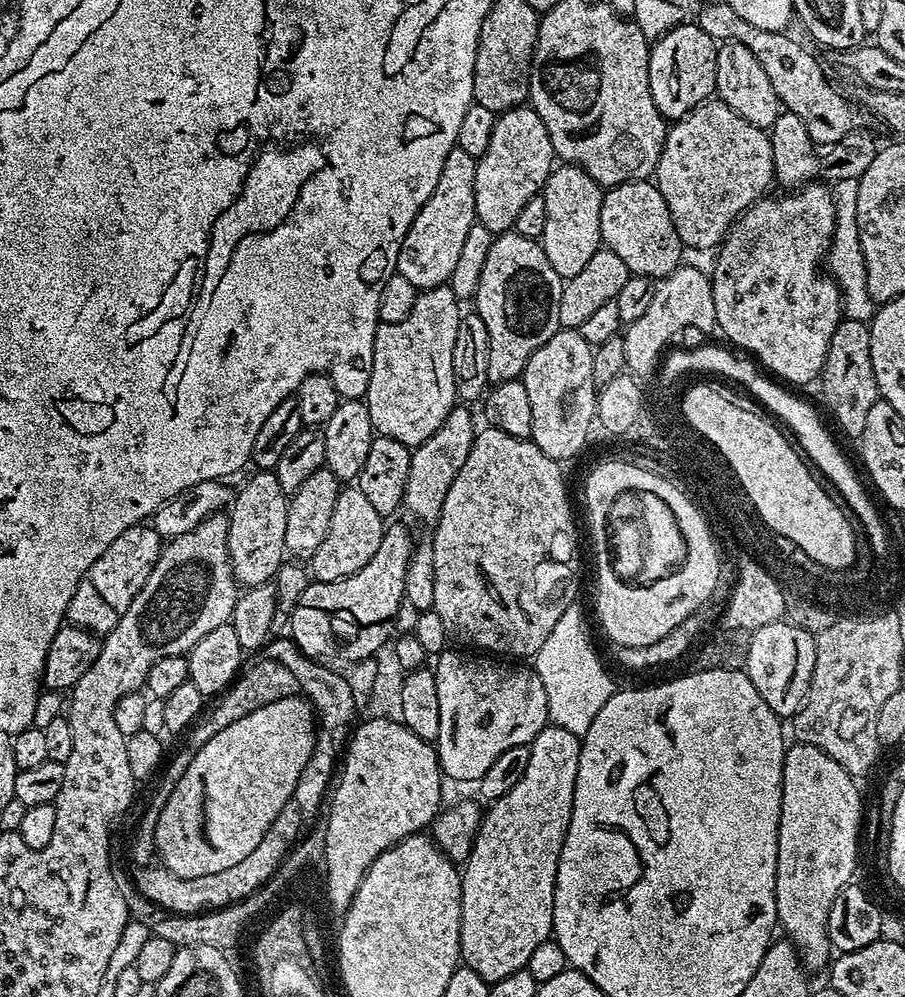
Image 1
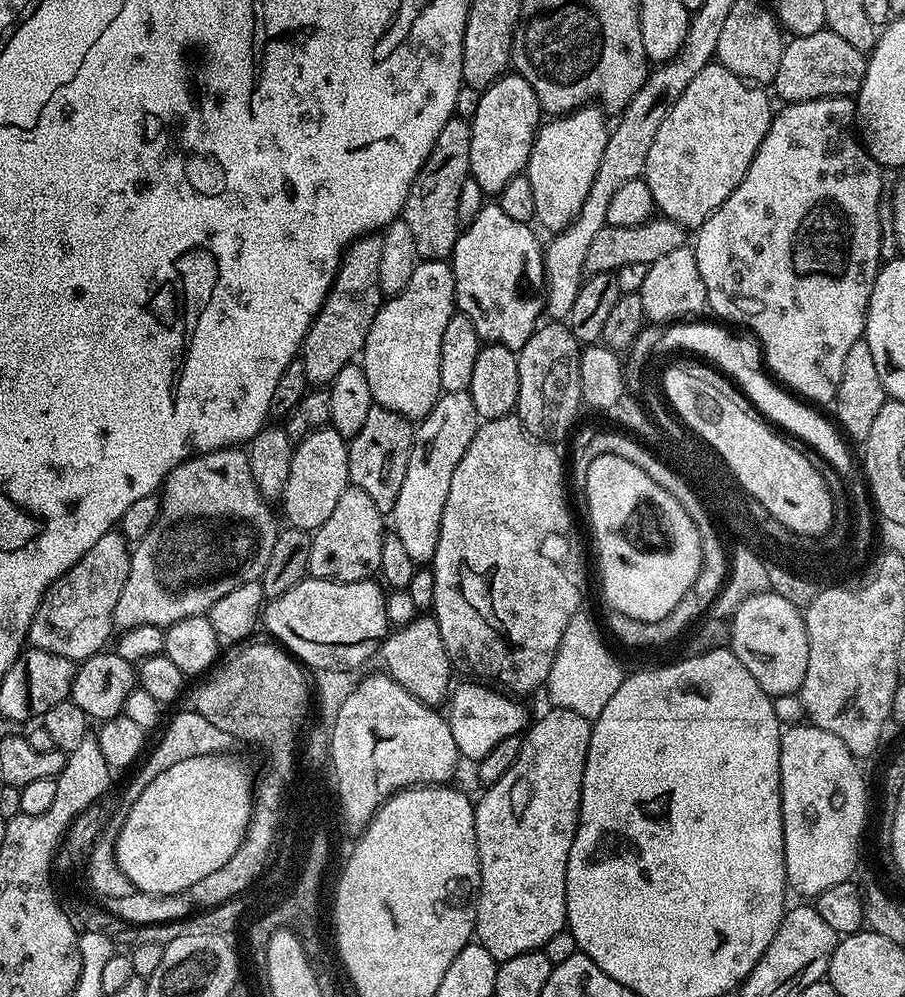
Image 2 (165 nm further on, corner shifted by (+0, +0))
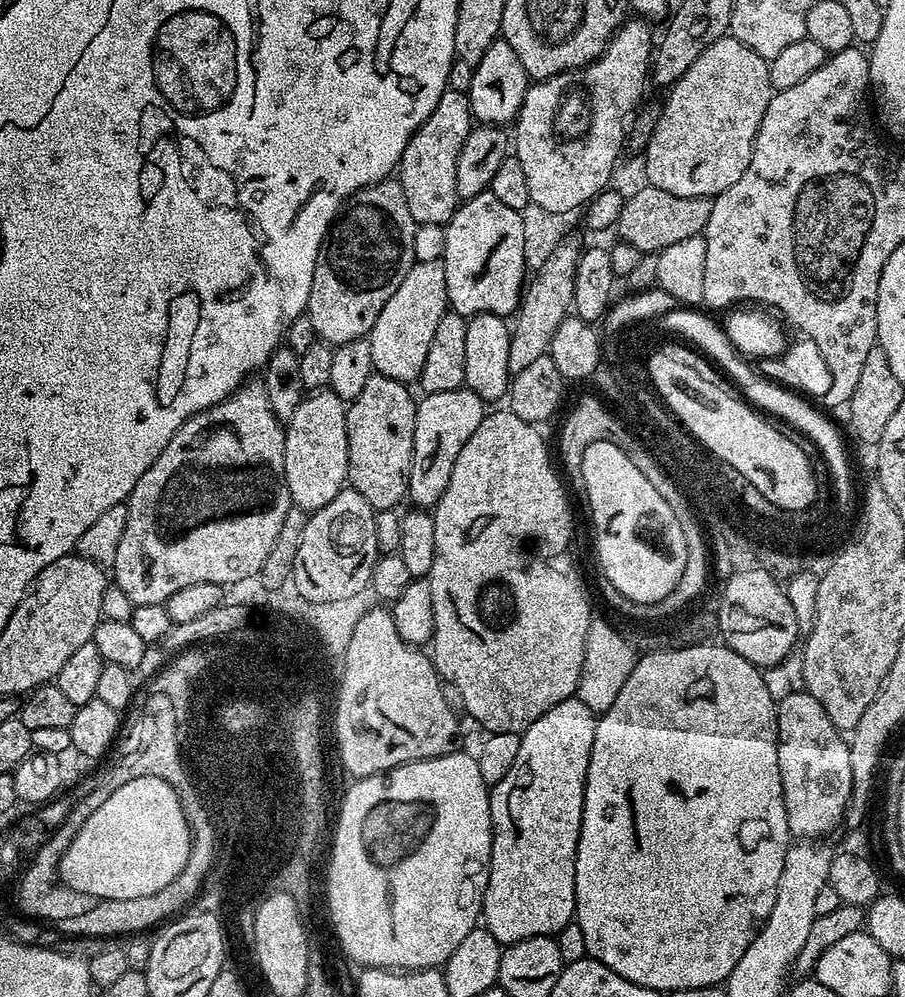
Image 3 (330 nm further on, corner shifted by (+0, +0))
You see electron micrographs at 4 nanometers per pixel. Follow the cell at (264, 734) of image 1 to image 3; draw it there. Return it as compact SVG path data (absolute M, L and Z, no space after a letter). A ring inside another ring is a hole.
M140 776L118 786L112 794L106 796L98 810L87 818L60 859L59 878L70 887L85 891L97 900L142 898L162 890L178 876L186 866L191 846L192 831L179 793L160 777Z

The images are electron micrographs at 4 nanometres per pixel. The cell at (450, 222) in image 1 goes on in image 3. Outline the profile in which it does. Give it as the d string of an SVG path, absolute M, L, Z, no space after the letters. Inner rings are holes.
M446 90L438 98L438 106L430 110L430 118L418 126L410 138L398 165L398 179L406 194L406 206L419 224L447 225L458 207L456 175L458 174L458 154L462 142L472 133L474 117L467 92Z

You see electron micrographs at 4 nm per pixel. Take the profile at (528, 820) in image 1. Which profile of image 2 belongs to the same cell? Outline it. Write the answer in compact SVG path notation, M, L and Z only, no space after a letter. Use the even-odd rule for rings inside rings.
M555 706L549 709L529 732L527 729L523 733L514 766L496 784L485 787L484 797L474 804L480 863L480 886L474 901L474 936L498 962L543 949L554 934L566 928L566 866L576 825L580 823L580 791L592 721L582 718L582 714L574 714L574 710Z

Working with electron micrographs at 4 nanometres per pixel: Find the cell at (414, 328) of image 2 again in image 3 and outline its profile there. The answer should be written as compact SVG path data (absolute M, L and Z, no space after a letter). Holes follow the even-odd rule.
M440 260L422 261L413 264L402 278L402 286L390 294L390 302L382 306L378 322L374 322L372 331L366 339L370 342L372 367L379 375L405 382L419 381L422 366L426 366L426 354L430 350L430 341L434 339L434 330L442 314L449 311L446 274Z

